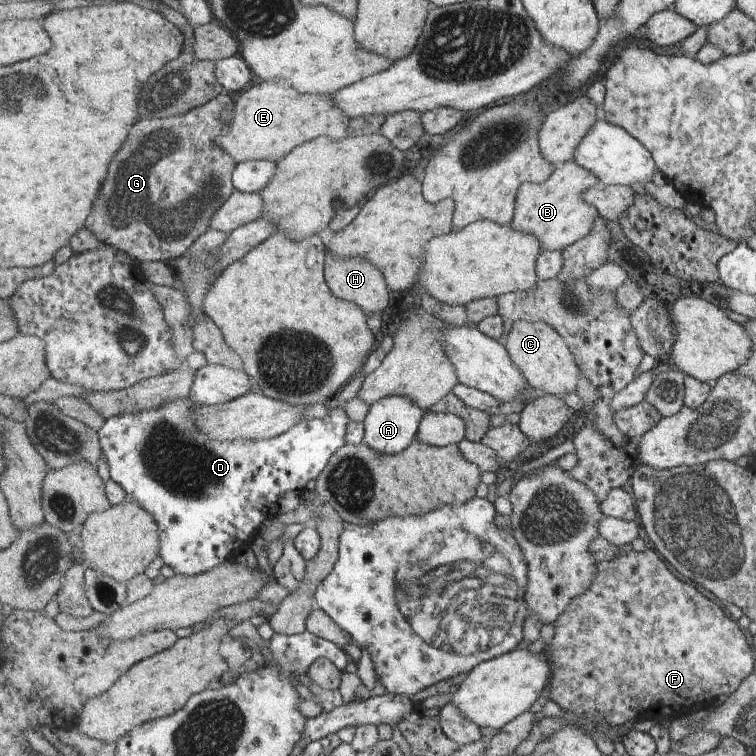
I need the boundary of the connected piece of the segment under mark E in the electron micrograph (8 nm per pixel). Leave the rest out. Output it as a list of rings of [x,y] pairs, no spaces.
[[[263,82],[257,86],[246,88],[235,99],[235,120],[233,120],[229,133],[217,138],[217,144],[221,150],[227,152],[227,156],[233,156],[236,164],[251,162],[253,160],[269,160],[278,163],[285,159],[295,148],[311,142],[321,136],[327,136],[331,140],[343,140],[348,137],[349,124],[352,118],[347,118],[345,112],[335,104],[332,96],[309,95],[297,92],[286,82]]]

